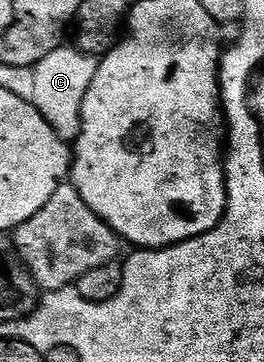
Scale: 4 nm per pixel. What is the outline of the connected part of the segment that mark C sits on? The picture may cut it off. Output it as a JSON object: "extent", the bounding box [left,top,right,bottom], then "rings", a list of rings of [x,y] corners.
{"extent":[31,46,99,142],"rings":[[[73,46],[55,48],[34,67],[31,103],[37,106],[37,110],[41,110],[41,118],[45,118],[45,122],[49,122],[49,126],[65,141],[73,142],[79,137],[82,106],[98,69],[99,60],[96,57],[79,52]]]}

